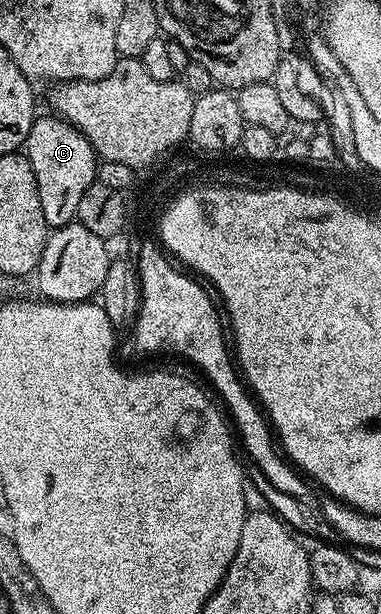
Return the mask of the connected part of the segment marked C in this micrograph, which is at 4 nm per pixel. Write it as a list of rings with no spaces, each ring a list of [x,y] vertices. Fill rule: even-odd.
[[[40,114],[29,129],[25,154],[33,165],[33,177],[37,177],[37,197],[41,197],[41,213],[45,213],[48,228],[64,227],[75,219],[77,205],[85,189],[96,182],[97,156],[93,145],[72,123],[54,114]]]

